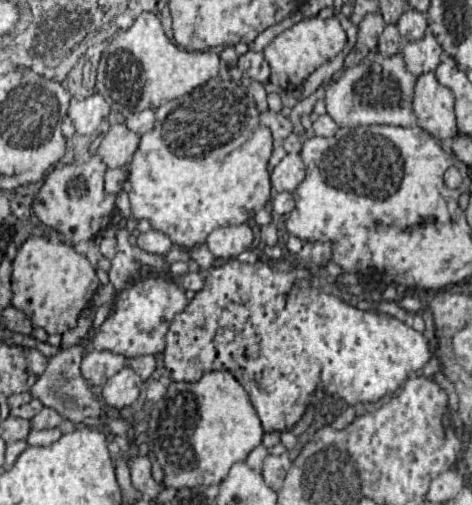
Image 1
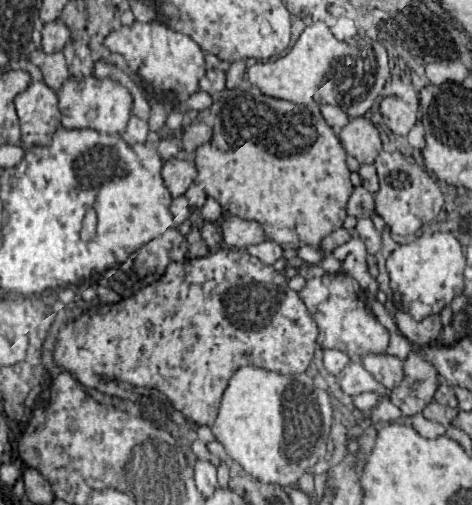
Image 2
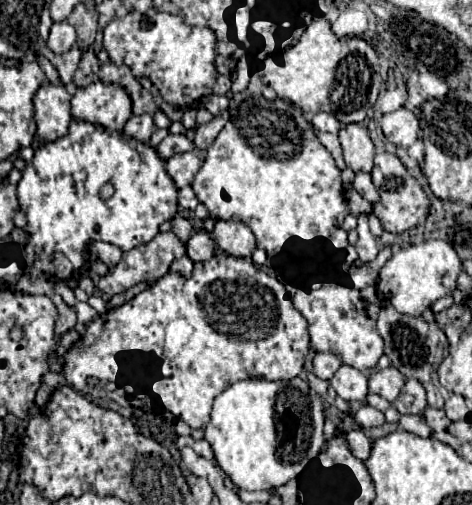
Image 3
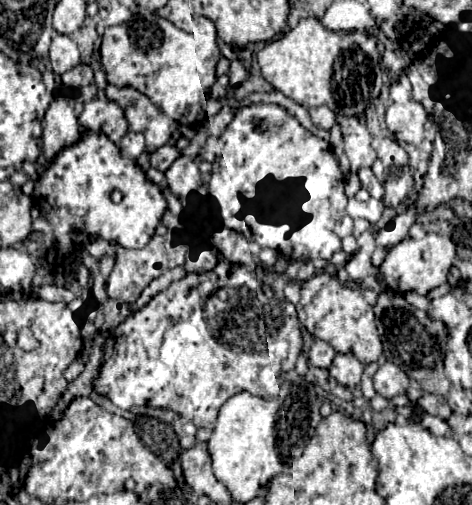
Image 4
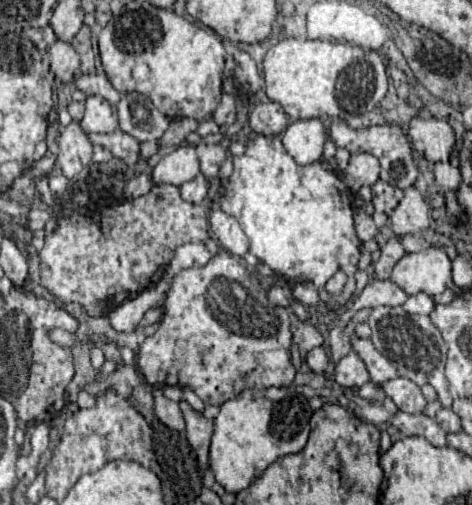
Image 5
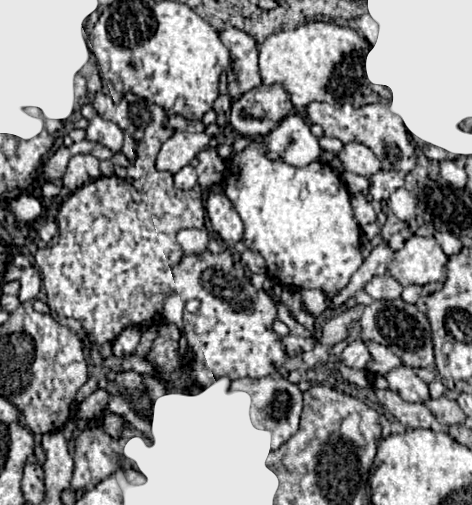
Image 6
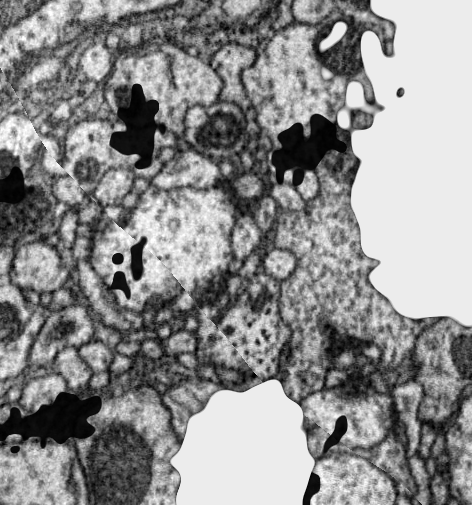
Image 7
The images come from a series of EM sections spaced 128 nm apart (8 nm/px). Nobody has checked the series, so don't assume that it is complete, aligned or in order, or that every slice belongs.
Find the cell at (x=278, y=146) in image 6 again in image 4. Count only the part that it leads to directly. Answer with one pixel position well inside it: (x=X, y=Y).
(x=323, y=117)

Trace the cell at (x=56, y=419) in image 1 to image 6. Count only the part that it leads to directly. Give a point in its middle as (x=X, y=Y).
(x=448, y=412)

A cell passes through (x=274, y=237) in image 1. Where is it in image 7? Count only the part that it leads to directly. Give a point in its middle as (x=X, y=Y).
(x=277, y=263)

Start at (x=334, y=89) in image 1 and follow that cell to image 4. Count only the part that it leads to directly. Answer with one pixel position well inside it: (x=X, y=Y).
(x=100, y=116)

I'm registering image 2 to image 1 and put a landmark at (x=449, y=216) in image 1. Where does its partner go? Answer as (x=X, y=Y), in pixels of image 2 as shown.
(x=15, y=222)

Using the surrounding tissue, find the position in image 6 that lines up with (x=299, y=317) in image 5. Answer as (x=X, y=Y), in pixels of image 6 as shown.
(x=294, y=304)

